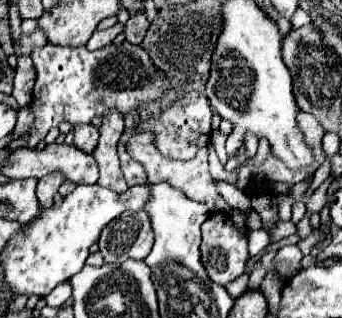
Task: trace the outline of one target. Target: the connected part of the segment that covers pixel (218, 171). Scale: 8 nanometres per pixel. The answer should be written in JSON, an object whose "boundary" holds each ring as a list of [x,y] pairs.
{"boundary":[[[211,140],[209,141],[207,147],[209,151],[208,155],[209,171],[212,177],[216,180],[230,181],[230,183],[232,183],[232,181],[236,179],[236,171],[227,172],[224,169],[224,166],[221,165],[217,157],[214,145]]]}

